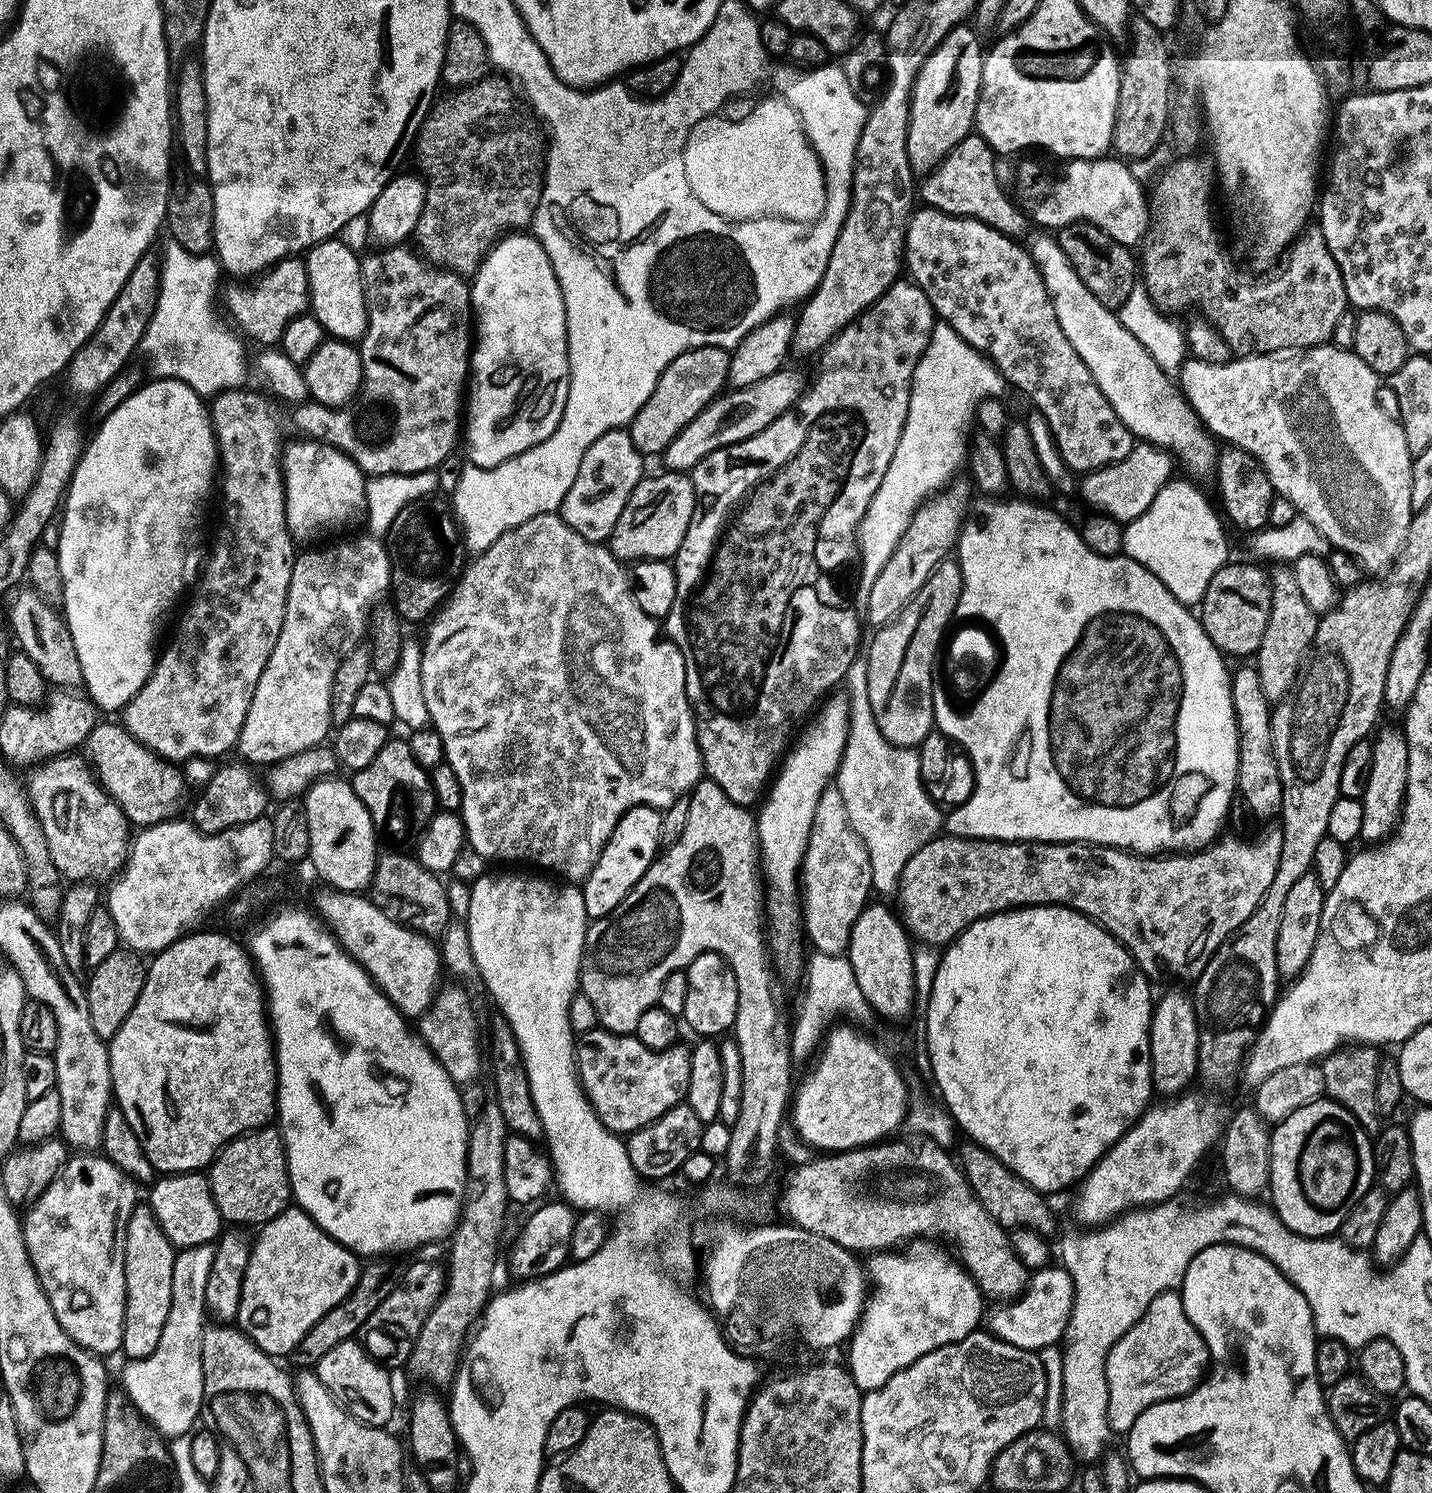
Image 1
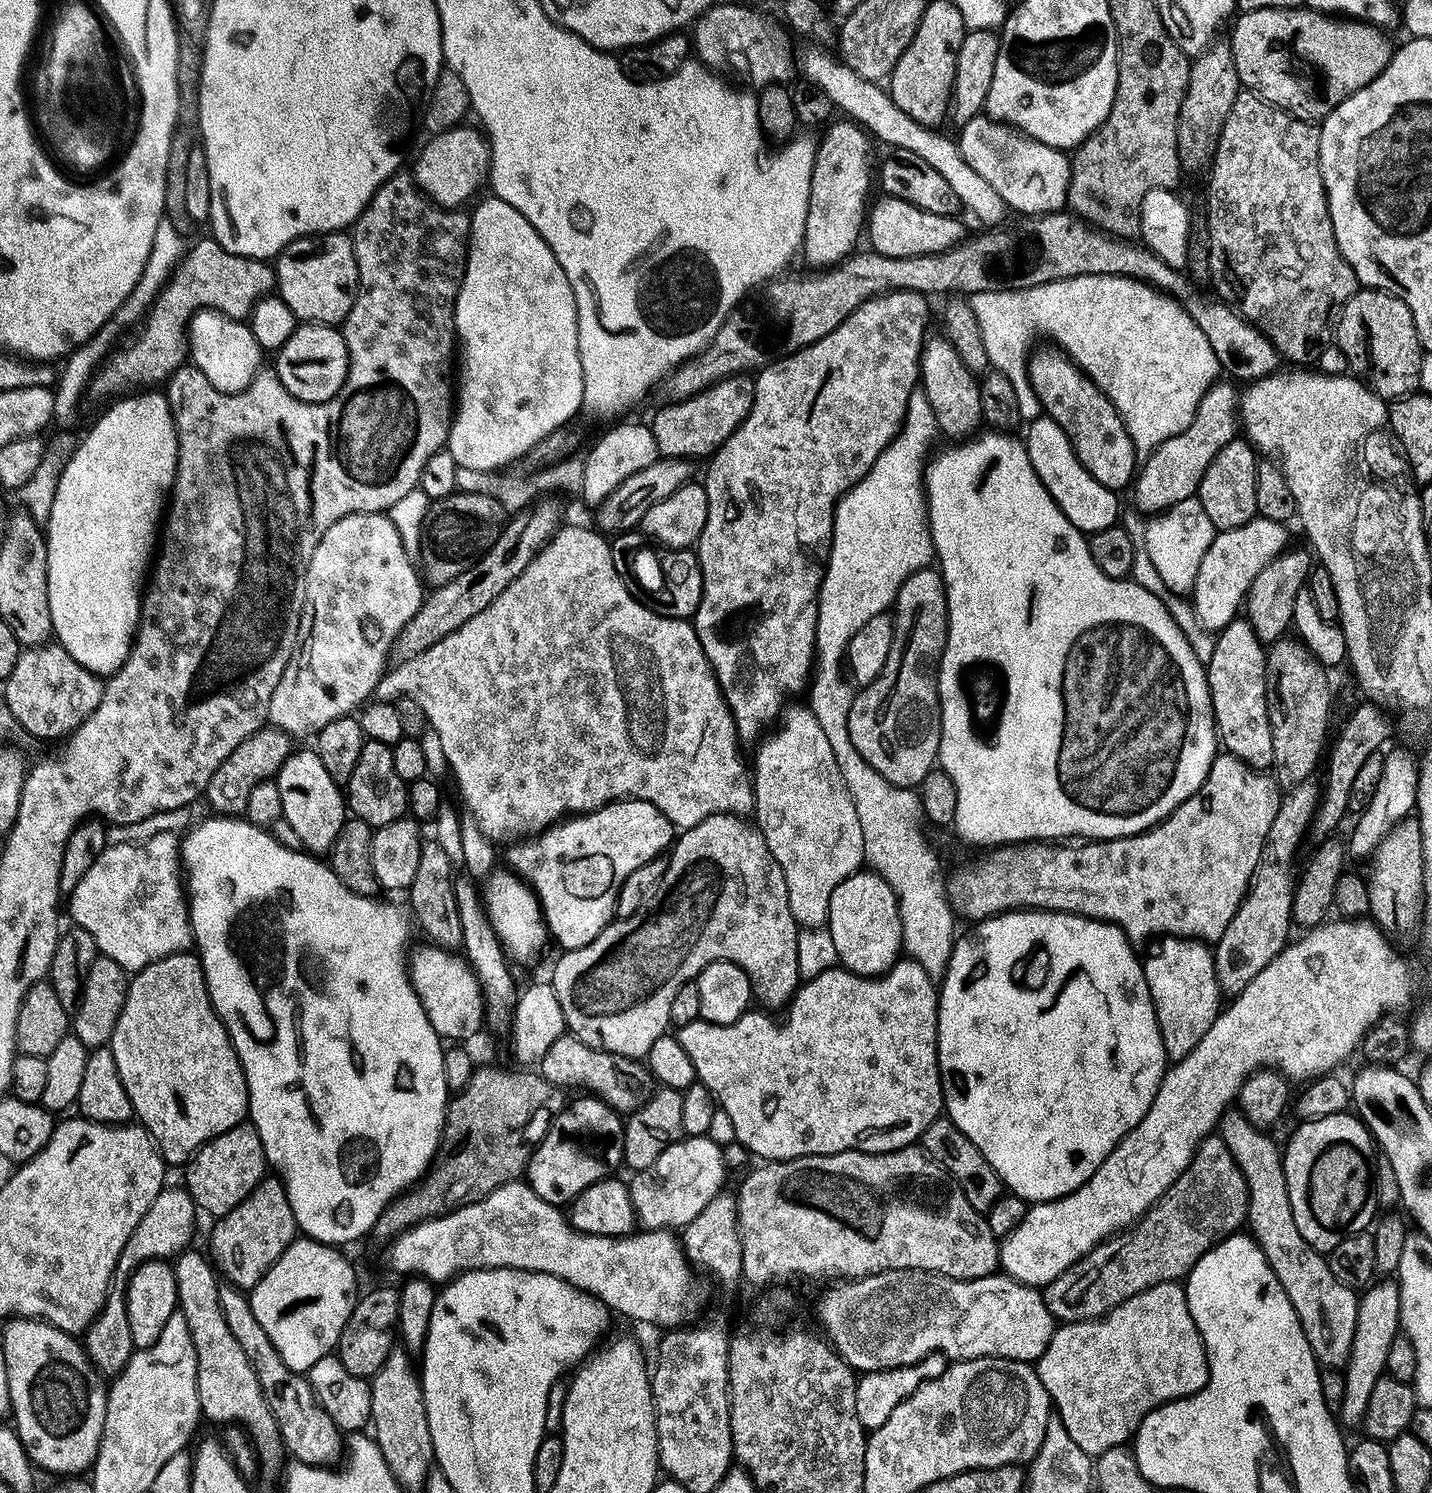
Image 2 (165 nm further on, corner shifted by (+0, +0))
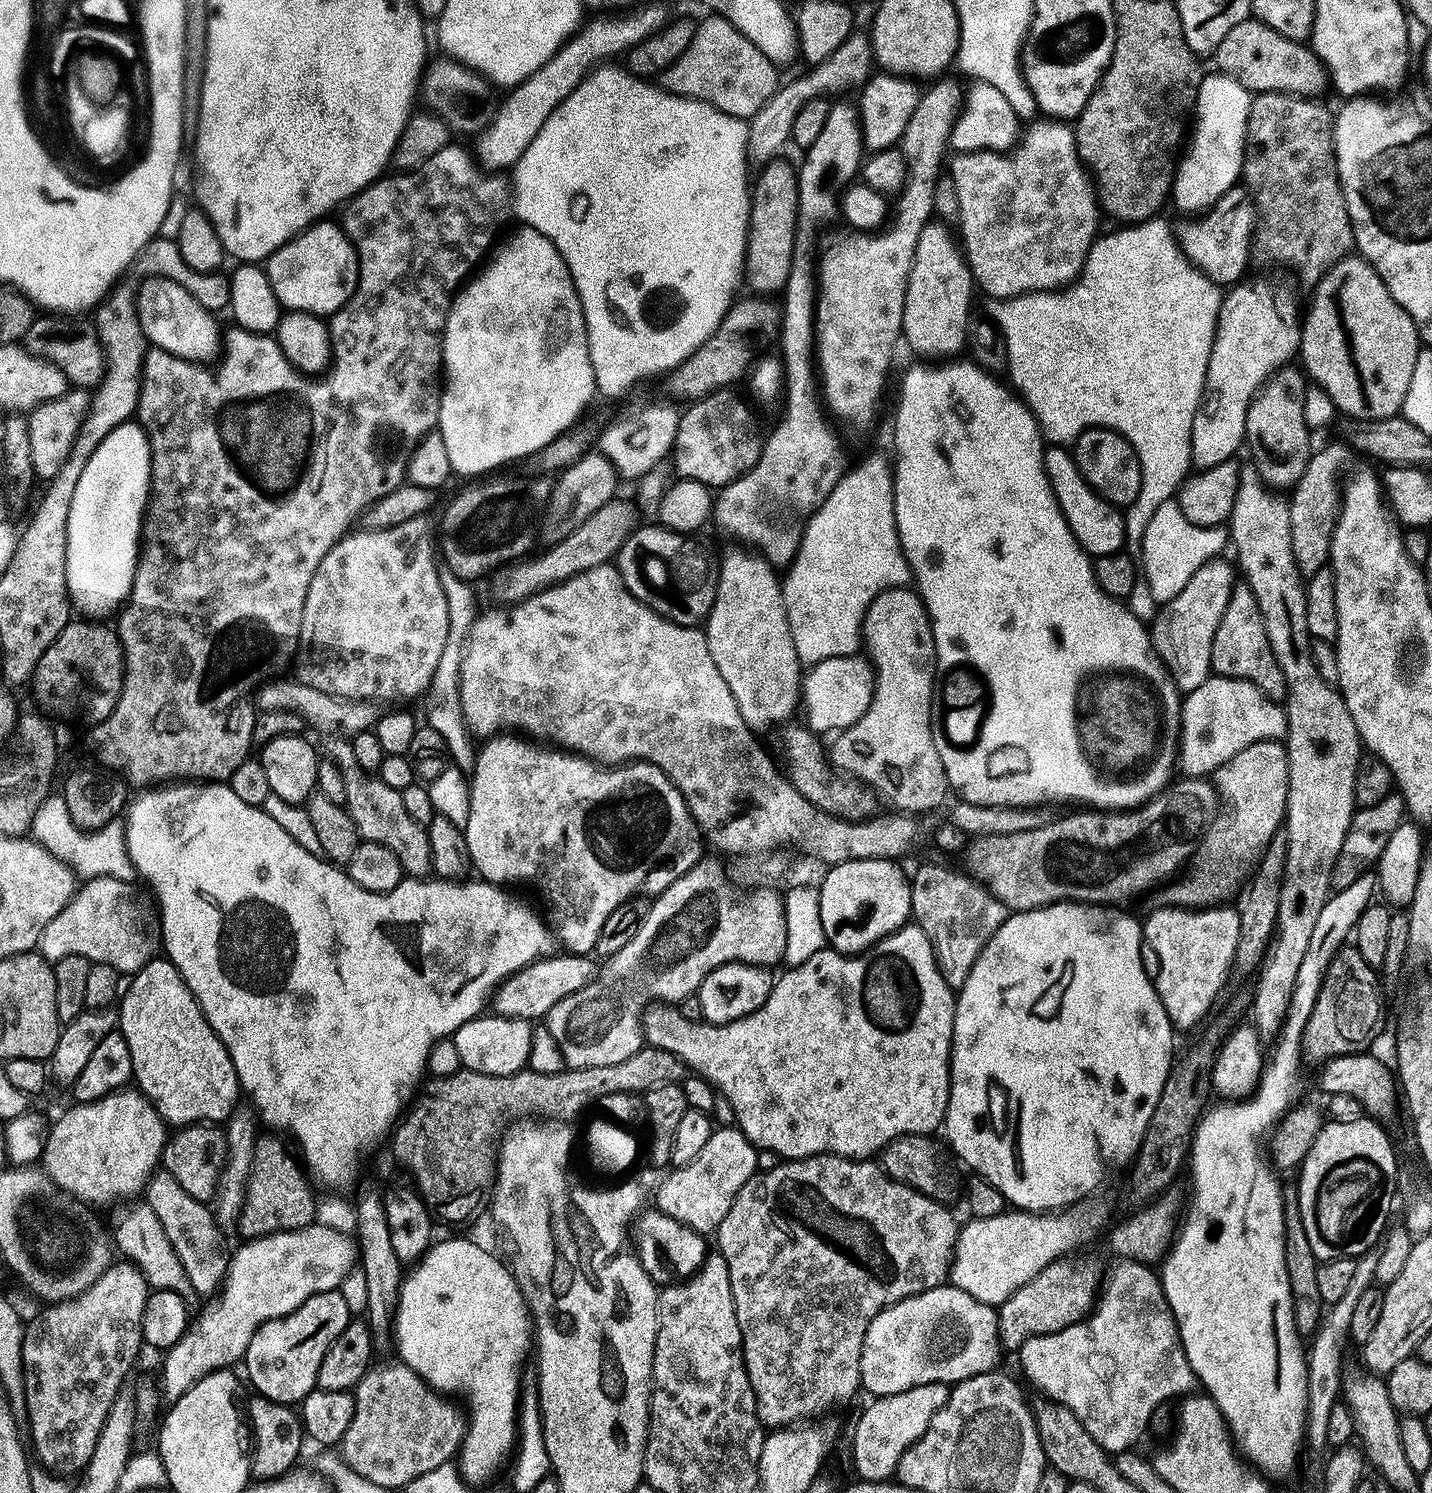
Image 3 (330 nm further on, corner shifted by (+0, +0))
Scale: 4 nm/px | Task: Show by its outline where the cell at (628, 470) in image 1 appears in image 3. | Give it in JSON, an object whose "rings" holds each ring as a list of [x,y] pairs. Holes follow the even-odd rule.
{"rings":[[[667,403],[644,404],[641,408],[618,417],[601,434],[598,450],[614,465],[617,477],[624,479],[625,476],[632,482],[639,481],[646,473],[655,471],[660,466],[660,459],[663,456],[665,459],[671,453],[680,421],[680,412],[675,403]]]}

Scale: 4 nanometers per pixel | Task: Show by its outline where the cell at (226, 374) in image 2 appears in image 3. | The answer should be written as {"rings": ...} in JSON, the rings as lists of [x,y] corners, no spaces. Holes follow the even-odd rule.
{"rings":[[[150,276],[141,283],[136,292],[136,317],[151,347],[166,350],[178,358],[212,362],[221,351],[222,328],[216,325],[217,317],[204,309],[190,290],[182,290],[178,282],[167,280],[165,276]]]}

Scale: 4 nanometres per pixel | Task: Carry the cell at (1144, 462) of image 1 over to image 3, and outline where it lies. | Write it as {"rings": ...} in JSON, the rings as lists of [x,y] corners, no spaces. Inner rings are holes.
{"rings":[[[1252,280],[1249,284],[1245,282],[1237,283],[1235,286],[1229,287],[1223,293],[1220,302],[1220,312],[1216,315],[1216,333],[1214,334],[1214,343],[1210,350],[1210,362],[1206,370],[1206,382],[1202,390],[1202,398],[1198,410],[1194,414],[1194,422],[1192,423],[1192,463],[1197,469],[1209,468],[1210,466],[1218,466],[1218,462],[1226,462],[1233,459],[1237,454],[1236,451],[1242,448],[1245,443],[1244,431],[1246,430],[1246,414],[1250,402],[1259,392],[1260,387],[1264,385],[1265,380],[1276,371],[1278,367],[1283,367],[1291,358],[1295,357],[1300,350],[1300,326],[1301,321],[1298,319],[1298,312],[1296,316],[1296,300],[1292,296],[1283,296],[1280,293],[1280,288],[1276,284],[1271,284],[1268,280]]]}

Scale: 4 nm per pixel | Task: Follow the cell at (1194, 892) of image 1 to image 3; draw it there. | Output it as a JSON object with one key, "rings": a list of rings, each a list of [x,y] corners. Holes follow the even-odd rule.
{"rings":[[[1279,739],[1260,740],[1256,744],[1246,746],[1246,750],[1234,754],[1234,758],[1230,758],[1230,762],[1226,762],[1214,773],[1214,783],[1218,801],[1216,814],[1205,828],[1204,835],[1195,845],[1186,871],[1179,878],[1173,879],[1161,891],[1165,891],[1160,896],[1159,903],[1161,905],[1193,910],[1220,906],[1231,901],[1244,887],[1254,865],[1264,855],[1265,848],[1271,844],[1273,836],[1281,831],[1284,824],[1284,811],[1288,797],[1287,747]]]}

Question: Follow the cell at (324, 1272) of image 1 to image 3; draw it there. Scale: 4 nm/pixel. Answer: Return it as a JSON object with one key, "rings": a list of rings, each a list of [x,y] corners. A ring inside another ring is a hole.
{"rings":[[[337,1290],[314,1294],[306,1298],[306,1302],[302,1302],[302,1306],[298,1306],[298,1310],[294,1310],[290,1316],[281,1316],[279,1320],[263,1324],[257,1330],[244,1355],[242,1368],[248,1371],[248,1380],[259,1395],[274,1403],[296,1406],[316,1388],[320,1356],[304,1352],[300,1345],[300,1328],[320,1328],[325,1341],[335,1340],[342,1330],[346,1330],[350,1319],[348,1300],[342,1293]]]}

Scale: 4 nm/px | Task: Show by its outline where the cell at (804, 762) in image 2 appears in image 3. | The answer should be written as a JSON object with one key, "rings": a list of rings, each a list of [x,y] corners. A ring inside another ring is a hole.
{"rings":[[[740,546],[732,547],[736,548],[719,561],[716,601],[706,621],[710,658],[714,658],[726,686],[730,686],[730,694],[734,694],[734,702],[738,702],[749,728],[775,729],[791,721],[802,704],[802,665],[786,618],[782,580],[763,556]]]}

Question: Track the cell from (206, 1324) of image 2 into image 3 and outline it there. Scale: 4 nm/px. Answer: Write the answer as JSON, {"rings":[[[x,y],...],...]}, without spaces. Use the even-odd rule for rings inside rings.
{"rings":[[[132,1202],[128,1206],[129,1208],[116,1220],[114,1244],[119,1255],[121,1252],[124,1255],[121,1257],[125,1261],[131,1262],[135,1268],[140,1269],[149,1289],[169,1288],[182,1299],[195,1301],[196,1291],[190,1286],[190,1278],[186,1278],[186,1270],[182,1270],[182,1262],[178,1262],[178,1254],[174,1254],[174,1246],[170,1246],[170,1238],[166,1238],[166,1230],[162,1230],[162,1222],[158,1222],[158,1214],[150,1210],[147,1202]]]}

